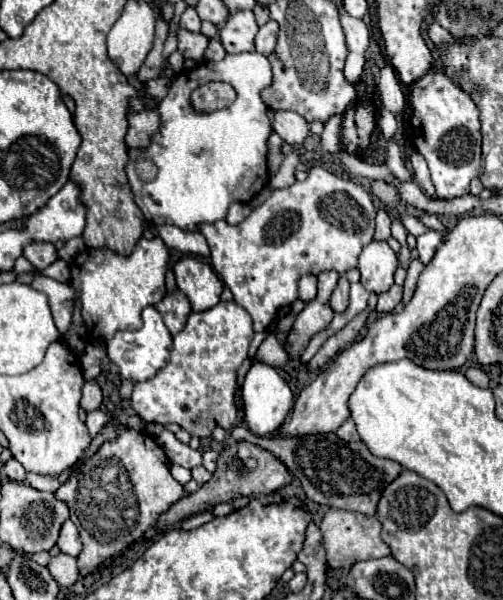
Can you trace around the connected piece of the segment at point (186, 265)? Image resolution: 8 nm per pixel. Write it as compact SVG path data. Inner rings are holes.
M184 256L174 264L176 286L188 296L192 310L210 310L220 302L224 290L222 280L208 262L198 256Z

